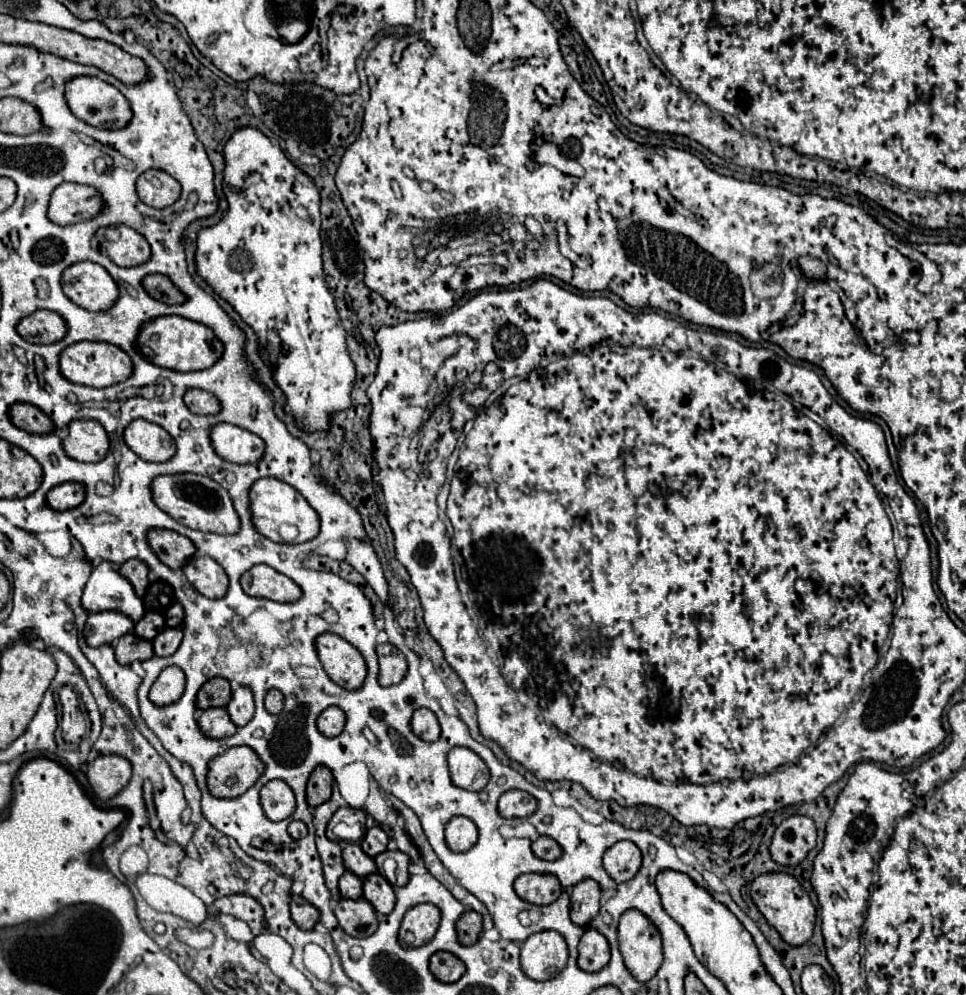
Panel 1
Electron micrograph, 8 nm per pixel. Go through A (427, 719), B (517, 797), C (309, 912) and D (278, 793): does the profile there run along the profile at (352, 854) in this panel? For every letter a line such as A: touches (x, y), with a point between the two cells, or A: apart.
A: apart
B: apart
C: apart
D: apart

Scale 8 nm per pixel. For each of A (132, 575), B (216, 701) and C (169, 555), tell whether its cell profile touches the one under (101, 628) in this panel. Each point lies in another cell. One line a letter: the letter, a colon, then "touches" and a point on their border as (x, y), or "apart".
A: apart
B: apart
C: apart

